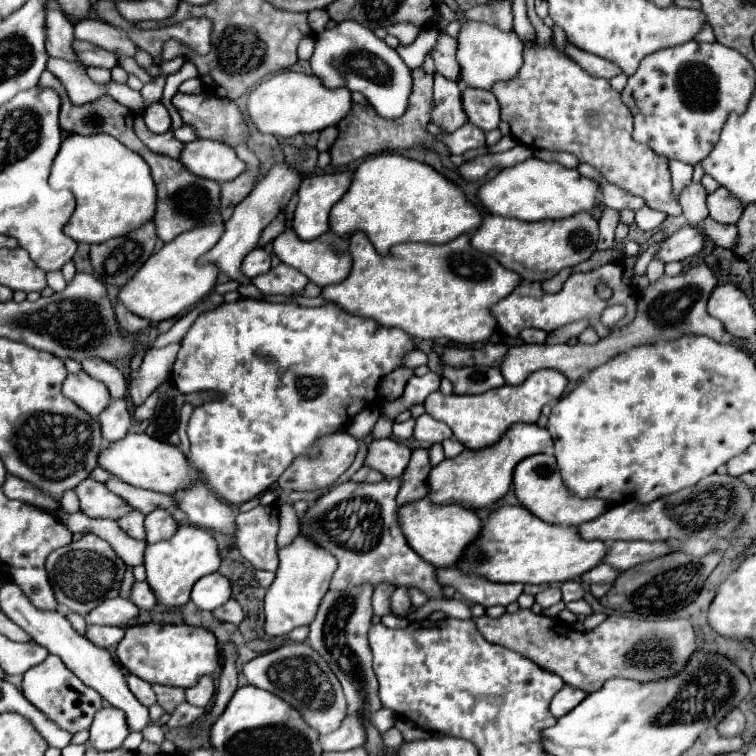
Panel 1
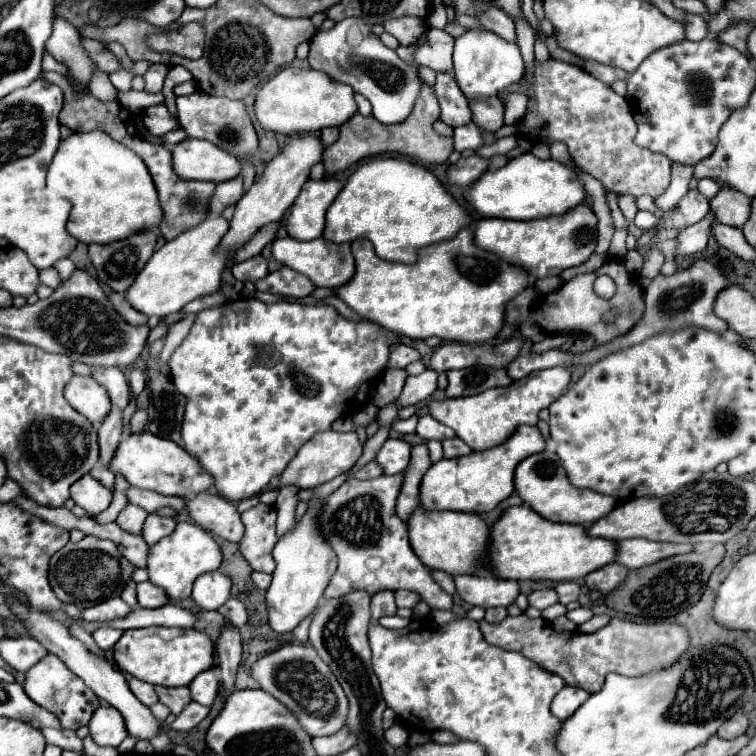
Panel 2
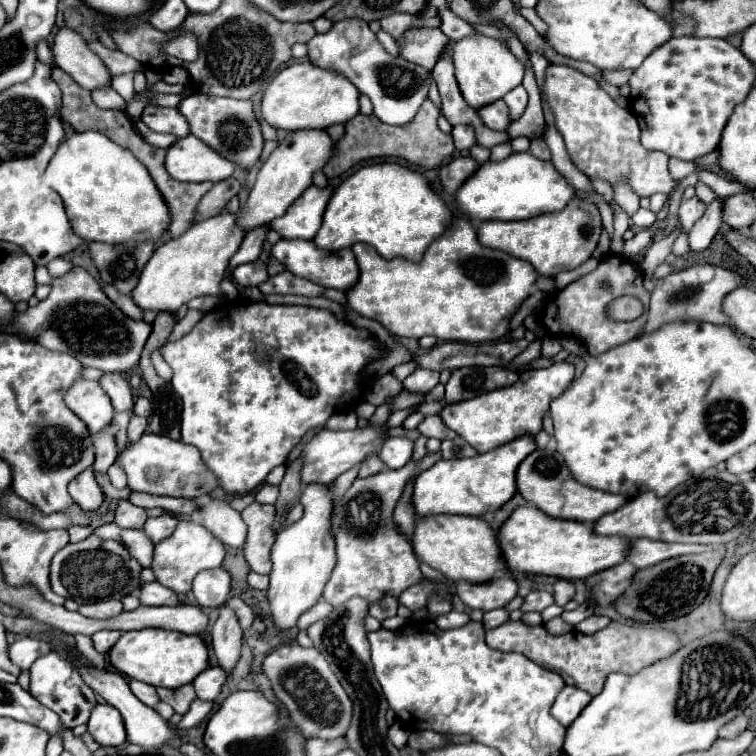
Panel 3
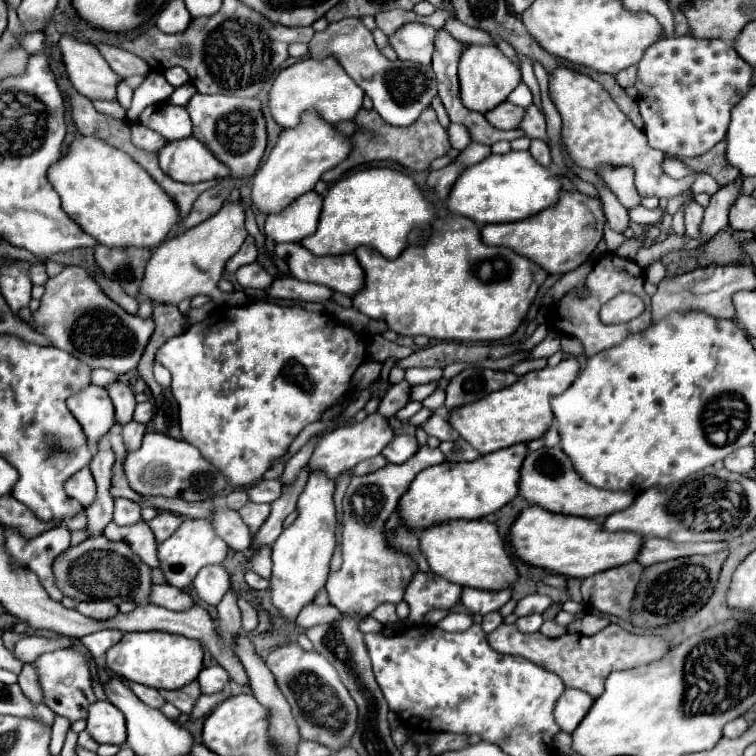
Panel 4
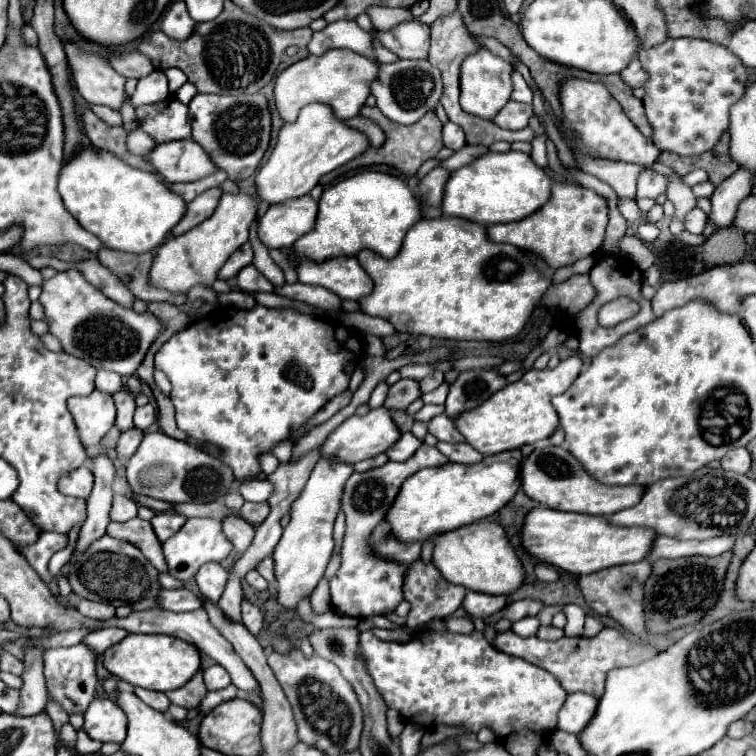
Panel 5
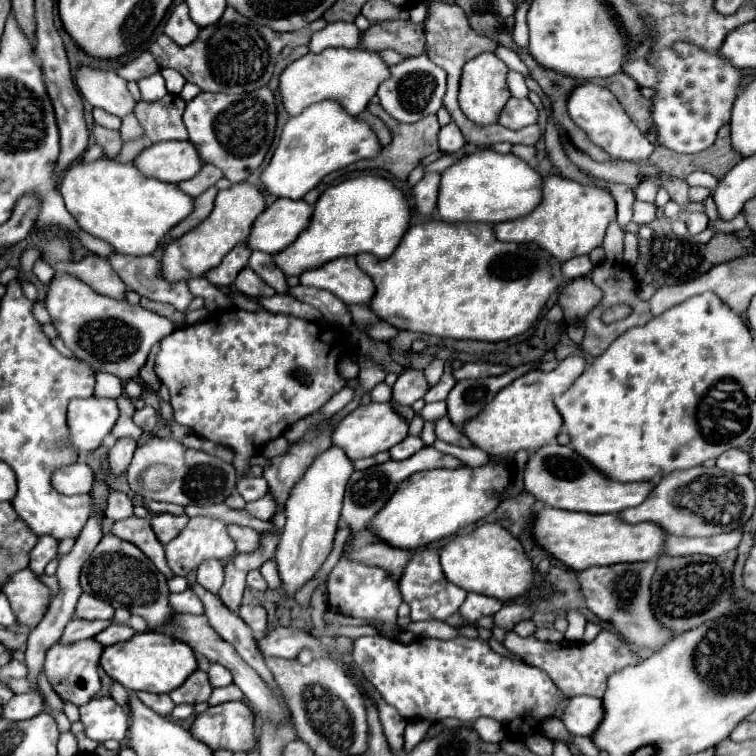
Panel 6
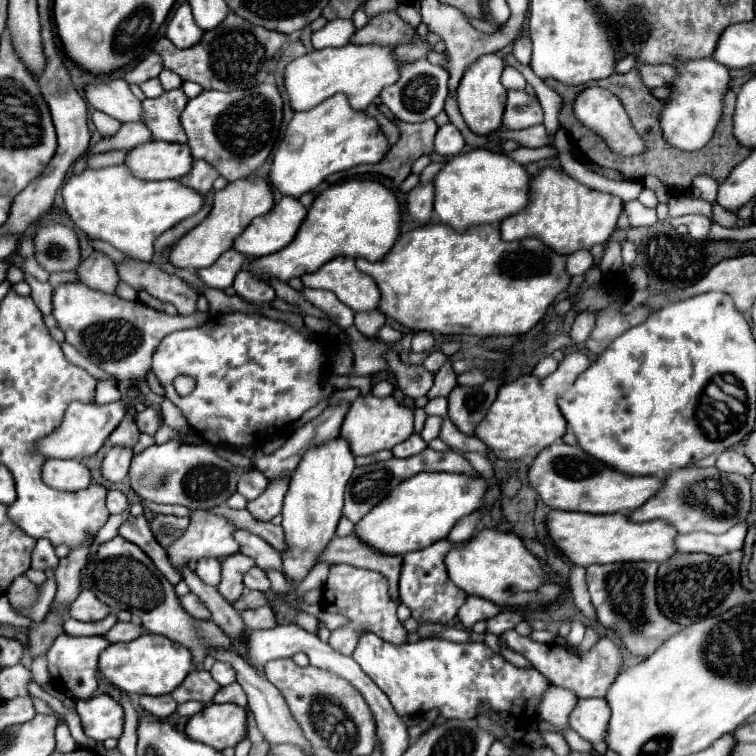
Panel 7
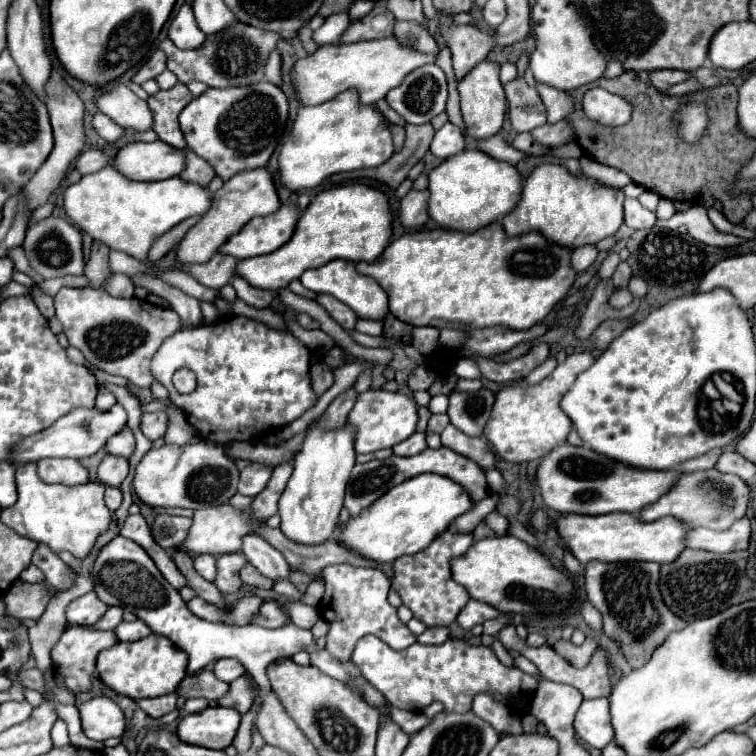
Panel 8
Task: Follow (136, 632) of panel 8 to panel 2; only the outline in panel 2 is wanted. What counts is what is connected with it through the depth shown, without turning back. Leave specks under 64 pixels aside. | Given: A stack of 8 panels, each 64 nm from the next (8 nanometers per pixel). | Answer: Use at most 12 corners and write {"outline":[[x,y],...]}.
{"outline":[[96,628],[92,638],[106,652],[124,632],[116,628]]}

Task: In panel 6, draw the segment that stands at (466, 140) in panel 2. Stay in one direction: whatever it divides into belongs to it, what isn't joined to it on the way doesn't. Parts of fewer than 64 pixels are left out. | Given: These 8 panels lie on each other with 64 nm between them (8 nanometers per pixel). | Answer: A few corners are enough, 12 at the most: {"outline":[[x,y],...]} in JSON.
{"outline":[[450,122],[440,128],[438,142],[446,154],[464,146],[460,128]]}

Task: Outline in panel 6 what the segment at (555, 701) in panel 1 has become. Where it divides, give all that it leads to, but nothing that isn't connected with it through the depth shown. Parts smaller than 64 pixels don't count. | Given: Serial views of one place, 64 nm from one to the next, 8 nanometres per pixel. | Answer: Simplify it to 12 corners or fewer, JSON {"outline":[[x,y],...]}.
{"outline":[[574,696],[562,724],[574,736],[590,736],[604,710],[600,698]]}

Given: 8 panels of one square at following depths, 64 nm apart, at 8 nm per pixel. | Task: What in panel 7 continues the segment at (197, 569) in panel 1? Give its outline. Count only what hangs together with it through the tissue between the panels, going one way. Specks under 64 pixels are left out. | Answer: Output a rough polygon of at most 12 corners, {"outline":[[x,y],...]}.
{"outline":[[206,510],[166,548],[180,572],[200,558],[236,554],[234,526]]}

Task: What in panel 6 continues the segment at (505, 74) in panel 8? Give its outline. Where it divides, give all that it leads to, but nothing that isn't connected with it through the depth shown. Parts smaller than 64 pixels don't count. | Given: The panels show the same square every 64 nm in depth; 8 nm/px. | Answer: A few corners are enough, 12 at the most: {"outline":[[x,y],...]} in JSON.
{"outline":[[508,72],[508,86],[514,98],[528,98],[524,76]]}

